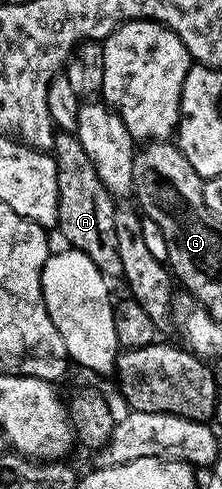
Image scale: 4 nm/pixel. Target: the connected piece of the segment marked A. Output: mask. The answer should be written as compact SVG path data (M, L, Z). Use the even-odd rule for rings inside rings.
M58 131L53 139L52 155L57 162L59 178L59 218L57 228L68 247L79 248L95 262L106 278L123 277L123 261L119 259L119 241L115 235L115 197L99 182L99 174L87 158L87 150L72 132Z

